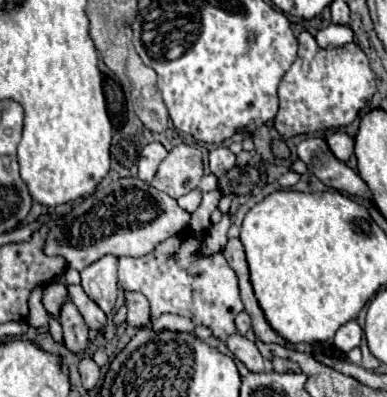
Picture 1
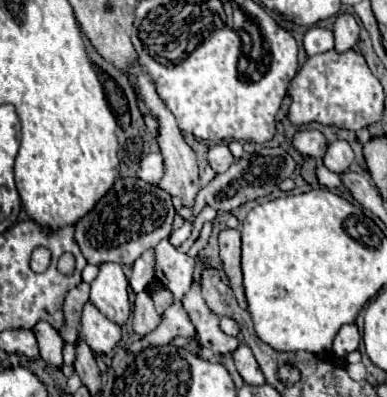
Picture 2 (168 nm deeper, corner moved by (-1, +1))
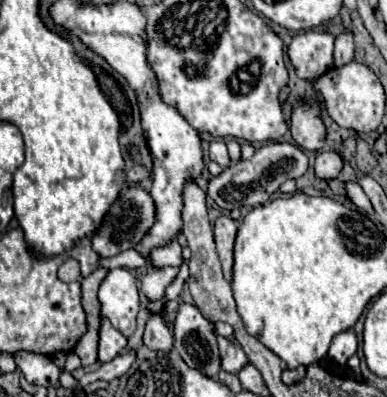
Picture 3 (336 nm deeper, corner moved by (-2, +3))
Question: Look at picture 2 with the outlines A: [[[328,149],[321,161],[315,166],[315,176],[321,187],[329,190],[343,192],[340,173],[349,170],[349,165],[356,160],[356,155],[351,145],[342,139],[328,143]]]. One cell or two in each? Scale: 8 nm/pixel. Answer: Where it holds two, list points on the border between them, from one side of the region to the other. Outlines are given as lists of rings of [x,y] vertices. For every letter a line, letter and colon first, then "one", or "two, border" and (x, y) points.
A: two, border (322, 161), (329, 170), (339, 174)

